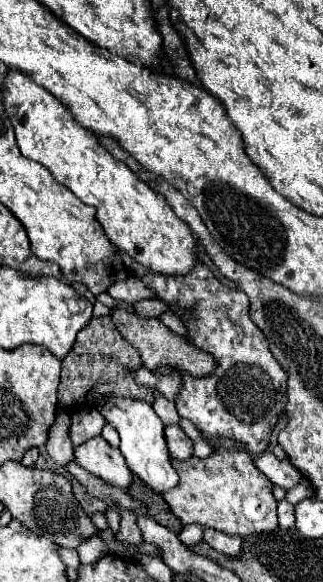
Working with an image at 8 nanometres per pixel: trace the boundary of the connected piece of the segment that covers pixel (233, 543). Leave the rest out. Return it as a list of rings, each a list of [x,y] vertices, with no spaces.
[[[211,527],[205,529],[203,541],[209,543],[215,551],[225,553],[225,555],[231,555],[231,557],[239,555],[239,551],[241,551],[241,537],[237,537],[237,535],[227,535],[227,533],[217,531],[217,529],[211,529]]]

